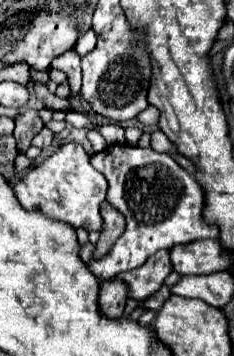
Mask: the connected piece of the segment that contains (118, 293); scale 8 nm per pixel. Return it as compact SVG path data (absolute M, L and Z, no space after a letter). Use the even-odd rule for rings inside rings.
M103 280L99 290L99 312L107 318L121 318L127 302L127 286L119 280Z

